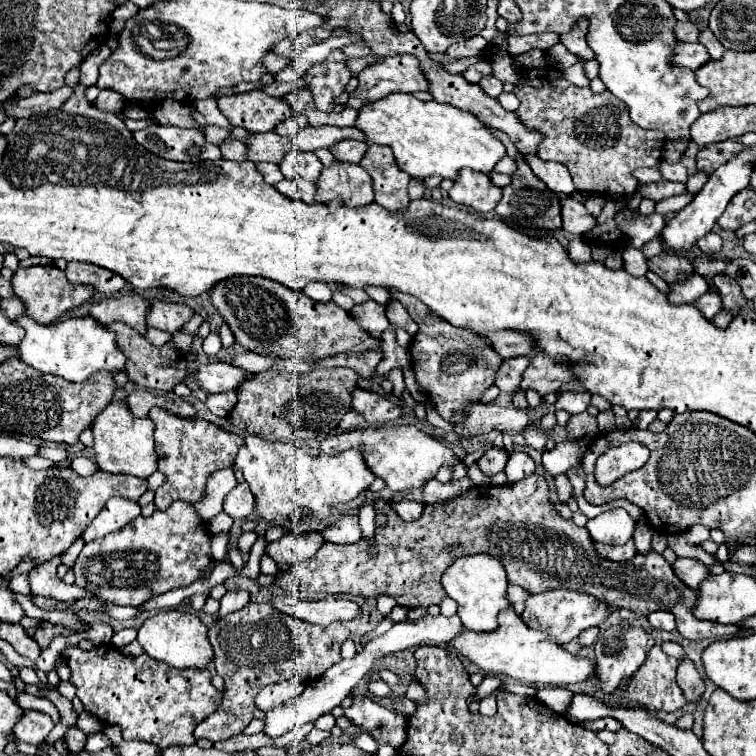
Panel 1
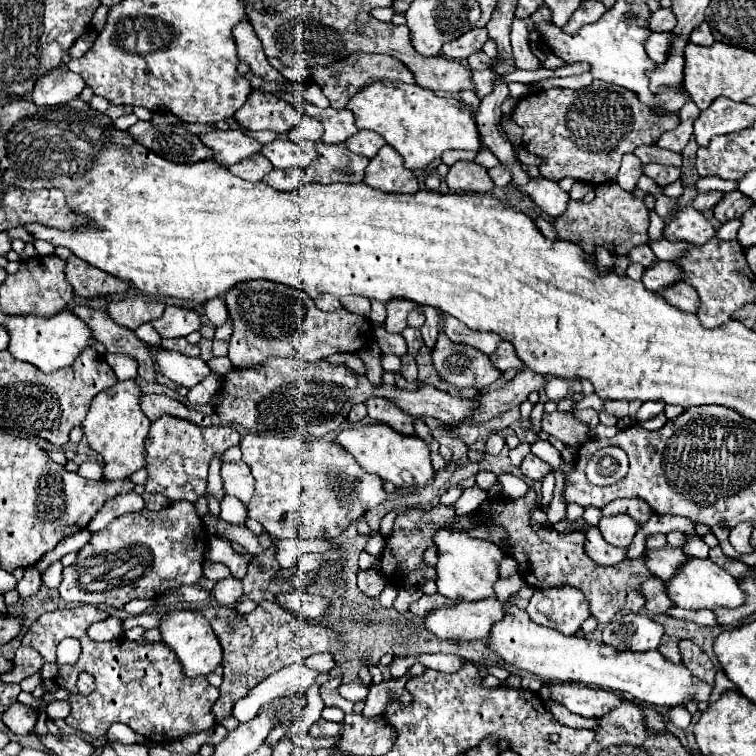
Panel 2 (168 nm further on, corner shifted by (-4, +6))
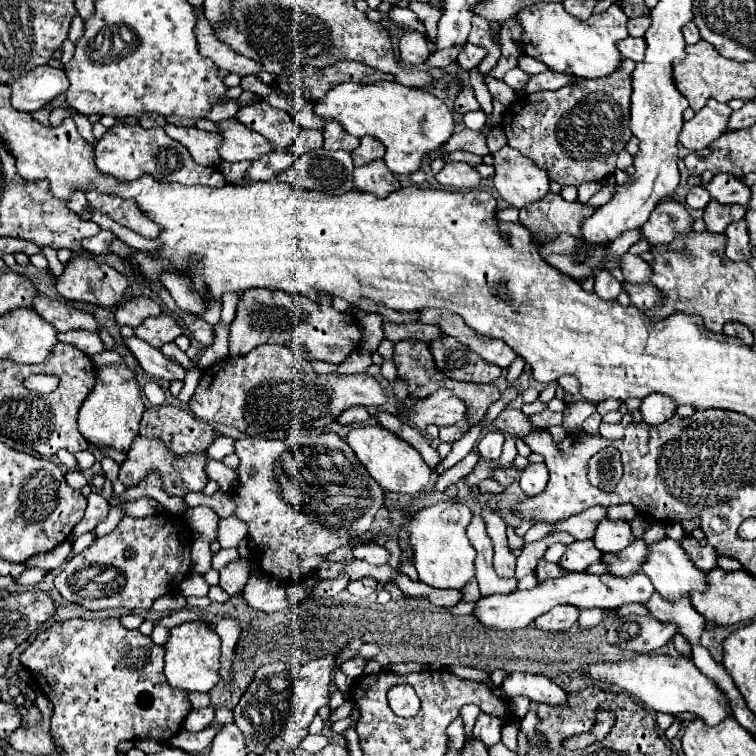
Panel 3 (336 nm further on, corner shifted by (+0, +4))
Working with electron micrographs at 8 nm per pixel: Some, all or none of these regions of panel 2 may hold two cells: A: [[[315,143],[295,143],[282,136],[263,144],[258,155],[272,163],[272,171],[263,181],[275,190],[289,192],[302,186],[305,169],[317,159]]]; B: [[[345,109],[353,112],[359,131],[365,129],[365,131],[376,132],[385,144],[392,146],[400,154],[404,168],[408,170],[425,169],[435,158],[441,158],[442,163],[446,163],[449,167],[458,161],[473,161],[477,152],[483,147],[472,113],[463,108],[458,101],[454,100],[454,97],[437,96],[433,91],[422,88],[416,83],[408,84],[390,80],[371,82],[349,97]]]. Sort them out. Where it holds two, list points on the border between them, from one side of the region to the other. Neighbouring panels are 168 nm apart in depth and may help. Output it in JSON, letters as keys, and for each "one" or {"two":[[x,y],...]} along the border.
{"A":{"two":[[273,168],[285,170],[289,167],[298,166],[304,169]]},"B":{"two":[[476,152],[452,148],[448,149],[441,157]]}}

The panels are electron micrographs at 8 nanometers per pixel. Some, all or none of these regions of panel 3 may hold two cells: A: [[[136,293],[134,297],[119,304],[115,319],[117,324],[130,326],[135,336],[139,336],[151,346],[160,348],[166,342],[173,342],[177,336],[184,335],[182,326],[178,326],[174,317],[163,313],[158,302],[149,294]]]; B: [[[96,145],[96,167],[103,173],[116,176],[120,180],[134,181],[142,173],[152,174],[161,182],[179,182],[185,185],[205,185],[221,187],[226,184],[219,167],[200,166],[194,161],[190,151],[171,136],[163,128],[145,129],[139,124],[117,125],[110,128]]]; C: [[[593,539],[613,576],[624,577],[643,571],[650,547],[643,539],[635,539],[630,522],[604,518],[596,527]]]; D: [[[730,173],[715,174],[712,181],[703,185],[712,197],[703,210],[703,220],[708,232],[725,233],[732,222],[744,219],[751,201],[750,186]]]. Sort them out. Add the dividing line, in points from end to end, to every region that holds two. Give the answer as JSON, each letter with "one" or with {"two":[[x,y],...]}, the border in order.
{"A":{"two":[[162,313],[148,316],[134,329]]},"B":"one","C":{"two":[[635,539],[619,551],[605,551],[603,553]]},"D":{"two":[[712,199],[722,203],[739,203],[745,207]]}}

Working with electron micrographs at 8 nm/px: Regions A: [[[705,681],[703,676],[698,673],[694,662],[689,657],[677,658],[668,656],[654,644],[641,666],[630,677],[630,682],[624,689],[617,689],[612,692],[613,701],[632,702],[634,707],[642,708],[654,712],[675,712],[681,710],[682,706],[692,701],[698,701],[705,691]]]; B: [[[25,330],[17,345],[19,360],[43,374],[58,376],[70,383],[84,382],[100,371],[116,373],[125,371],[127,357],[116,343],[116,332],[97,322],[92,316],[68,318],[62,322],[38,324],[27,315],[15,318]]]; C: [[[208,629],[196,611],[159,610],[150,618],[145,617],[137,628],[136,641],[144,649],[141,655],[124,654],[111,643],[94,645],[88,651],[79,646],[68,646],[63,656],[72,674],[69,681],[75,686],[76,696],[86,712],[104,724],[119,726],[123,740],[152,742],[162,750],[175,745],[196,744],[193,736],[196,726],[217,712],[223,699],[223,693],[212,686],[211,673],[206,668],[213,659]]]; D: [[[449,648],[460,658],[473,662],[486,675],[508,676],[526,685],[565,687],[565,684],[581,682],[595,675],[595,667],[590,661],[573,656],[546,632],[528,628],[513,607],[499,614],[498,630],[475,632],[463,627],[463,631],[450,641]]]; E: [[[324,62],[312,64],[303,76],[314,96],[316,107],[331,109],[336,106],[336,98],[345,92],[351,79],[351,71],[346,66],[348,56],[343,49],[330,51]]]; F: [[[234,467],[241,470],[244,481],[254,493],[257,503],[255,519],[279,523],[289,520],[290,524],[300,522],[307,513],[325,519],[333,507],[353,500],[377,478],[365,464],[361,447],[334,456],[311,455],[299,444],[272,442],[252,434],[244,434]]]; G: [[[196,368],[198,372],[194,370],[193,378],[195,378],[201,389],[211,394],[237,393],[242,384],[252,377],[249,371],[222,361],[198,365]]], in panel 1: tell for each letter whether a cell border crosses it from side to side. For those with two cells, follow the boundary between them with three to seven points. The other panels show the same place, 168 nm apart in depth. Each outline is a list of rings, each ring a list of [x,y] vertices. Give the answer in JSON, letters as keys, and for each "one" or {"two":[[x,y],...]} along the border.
{"A":{"two":[[679,661],[676,667],[676,681],[687,701]]},"B":"one","C":{"two":[[144,653],[157,661],[163,661],[178,669],[189,667],[205,668]]},"D":"one","E":"one","F":"one","G":"one"}

